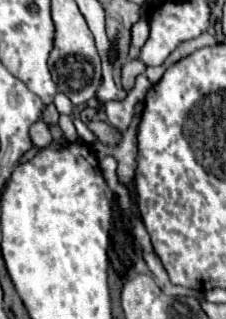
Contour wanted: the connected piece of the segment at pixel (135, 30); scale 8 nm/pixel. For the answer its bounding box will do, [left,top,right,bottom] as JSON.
[129,18,149,58]

